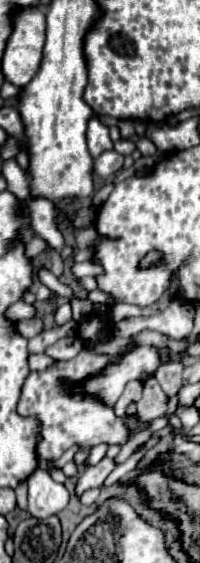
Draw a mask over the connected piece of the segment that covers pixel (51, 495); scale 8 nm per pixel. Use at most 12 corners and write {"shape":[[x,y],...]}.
{"shape":[[36,470],[28,478],[28,512],[50,518],[70,500],[64,484]]}

